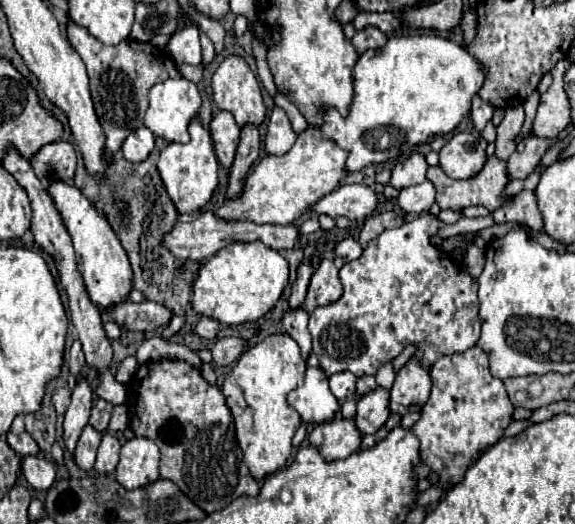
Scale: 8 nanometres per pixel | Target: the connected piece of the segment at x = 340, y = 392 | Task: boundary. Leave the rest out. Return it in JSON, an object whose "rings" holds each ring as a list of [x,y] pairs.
{"rings":[[[341,372],[341,374],[333,374],[329,378],[329,388],[333,392],[333,396],[343,402],[355,396],[355,380],[357,376],[353,372]]]}

